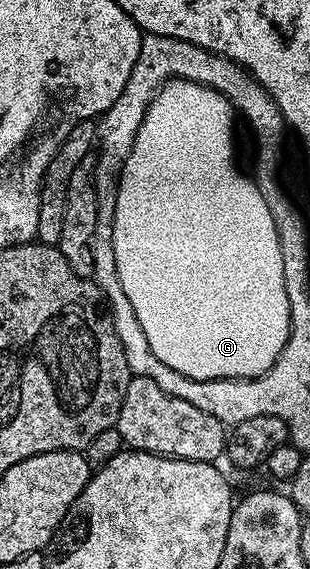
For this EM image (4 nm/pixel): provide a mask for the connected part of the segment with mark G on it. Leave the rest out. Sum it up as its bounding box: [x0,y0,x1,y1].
[113,79,291,381]

